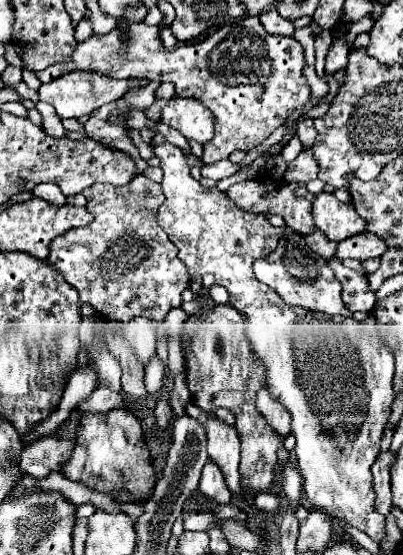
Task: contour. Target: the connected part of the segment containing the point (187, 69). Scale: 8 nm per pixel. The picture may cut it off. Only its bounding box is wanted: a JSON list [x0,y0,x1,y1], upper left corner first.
[40,17,312,163]

